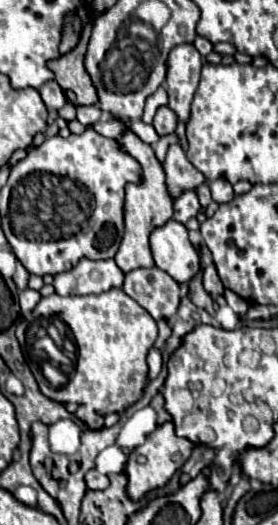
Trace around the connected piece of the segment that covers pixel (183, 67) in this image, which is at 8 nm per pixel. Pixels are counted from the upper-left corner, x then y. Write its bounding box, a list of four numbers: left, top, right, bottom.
[166,44,202,124]

